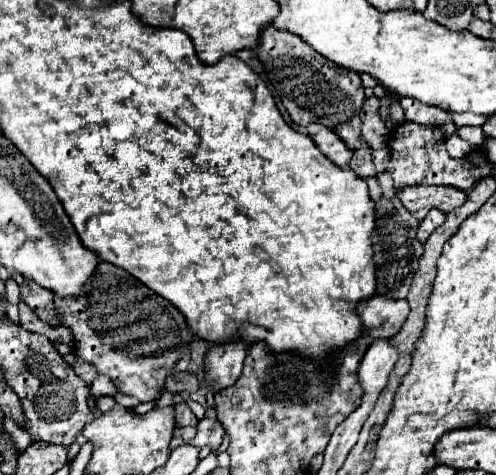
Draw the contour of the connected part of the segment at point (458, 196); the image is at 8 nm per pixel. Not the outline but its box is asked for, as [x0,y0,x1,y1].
[398,186,466,220]

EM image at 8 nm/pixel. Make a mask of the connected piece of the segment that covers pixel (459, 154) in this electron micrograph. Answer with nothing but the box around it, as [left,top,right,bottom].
[446,136,472,158]

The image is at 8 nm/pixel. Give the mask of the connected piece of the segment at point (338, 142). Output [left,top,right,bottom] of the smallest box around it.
[306,124,352,168]

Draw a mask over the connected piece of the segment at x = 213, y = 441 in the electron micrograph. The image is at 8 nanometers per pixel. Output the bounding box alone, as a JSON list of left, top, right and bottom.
[192,418,224,458]

